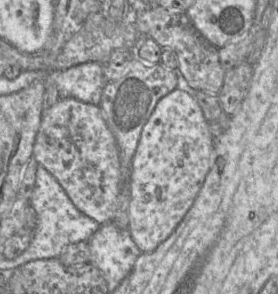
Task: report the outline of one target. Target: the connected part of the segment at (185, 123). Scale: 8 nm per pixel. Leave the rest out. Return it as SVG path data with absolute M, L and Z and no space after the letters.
M174 89L156 104L142 128L130 177L128 230L141 253L153 252L180 225L209 172L214 141L194 96Z

